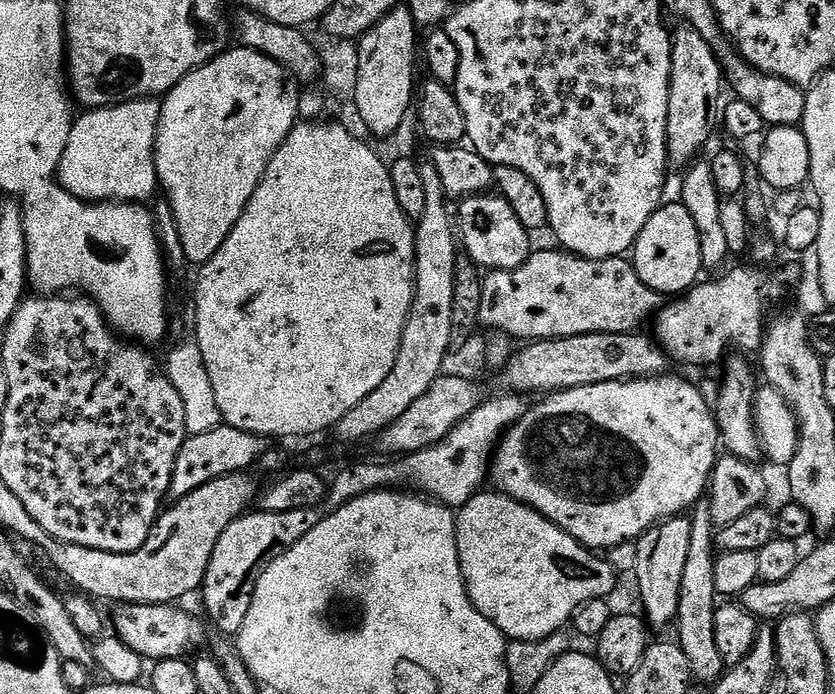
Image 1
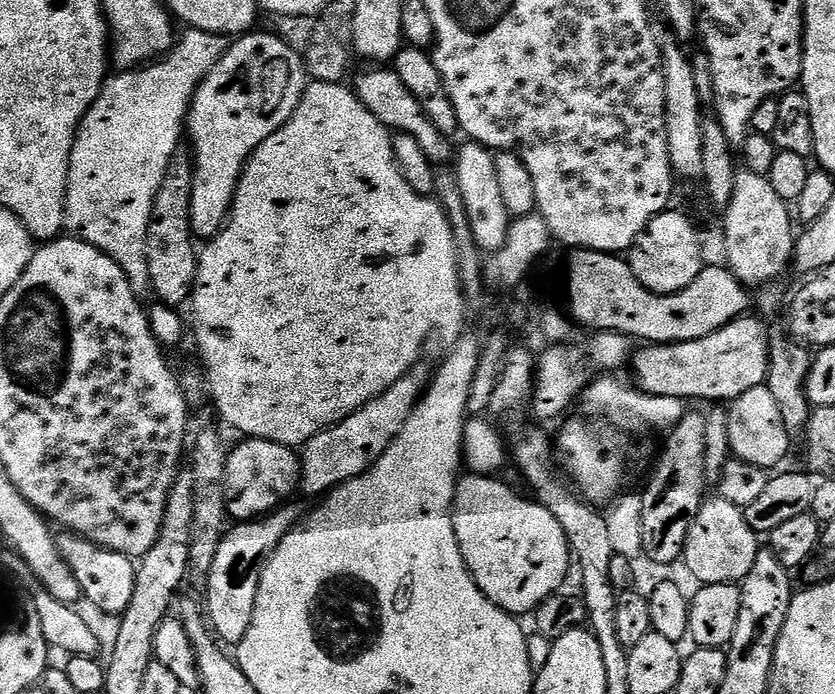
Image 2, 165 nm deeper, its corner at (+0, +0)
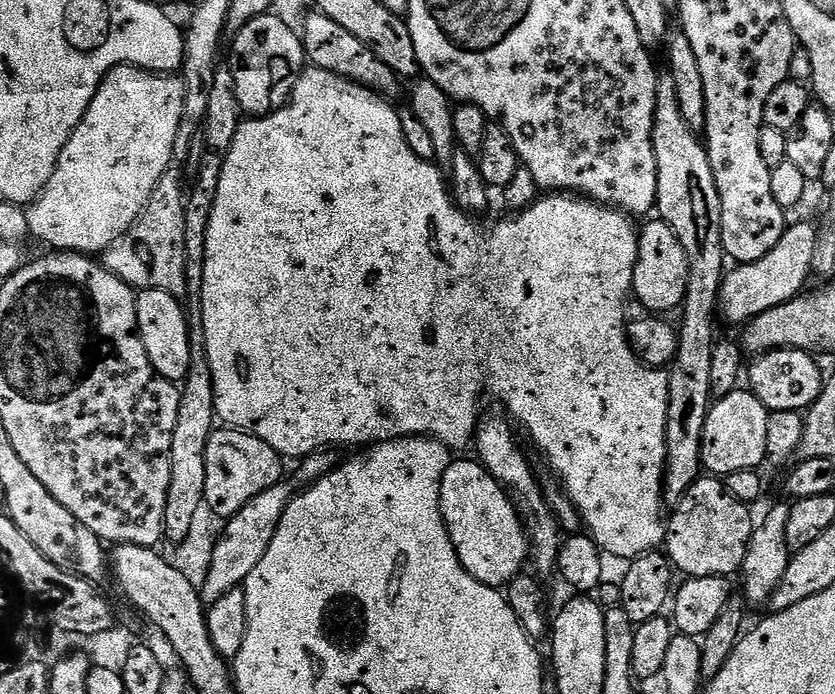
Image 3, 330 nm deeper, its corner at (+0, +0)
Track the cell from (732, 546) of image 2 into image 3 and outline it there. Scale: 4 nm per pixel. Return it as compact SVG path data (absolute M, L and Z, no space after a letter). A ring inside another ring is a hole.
M701 478L690 486L690 490L683 496L679 504L671 509L666 520L663 547L677 573L685 572L685 577L706 578L707 576L735 577L740 571L742 562L746 558L746 546L750 542L750 534L754 527L754 516L750 513L749 505L738 502L734 494L725 486L720 478Z

